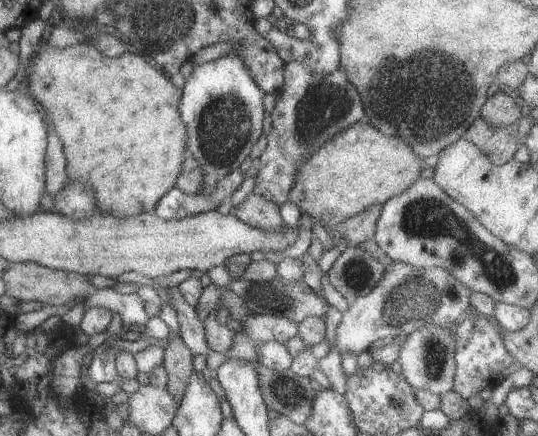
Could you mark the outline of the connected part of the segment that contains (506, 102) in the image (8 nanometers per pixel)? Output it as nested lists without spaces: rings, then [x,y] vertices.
[[[497,91],[486,97],[480,108],[480,118],[490,125],[510,125],[521,117],[520,103],[514,94]]]

